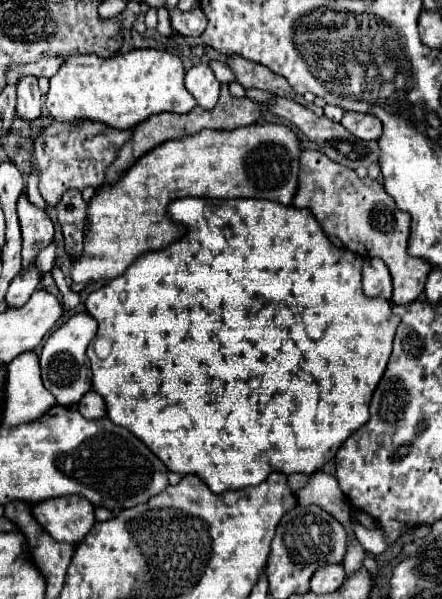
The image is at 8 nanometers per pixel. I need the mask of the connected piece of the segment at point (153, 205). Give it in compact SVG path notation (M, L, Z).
M251 124L245 128L235 128L231 132L203 130L199 134L187 136L183 140L169 140L139 158L127 172L123 172L115 182L99 186L87 206L87 228L83 238L83 252L71 258L71 282L73 284L107 284L125 274L125 270L145 252L161 250L169 242L181 238L183 228L165 216L167 204L185 198L265 198L289 206L297 186L299 174L299 142L291 128L283 124Z

